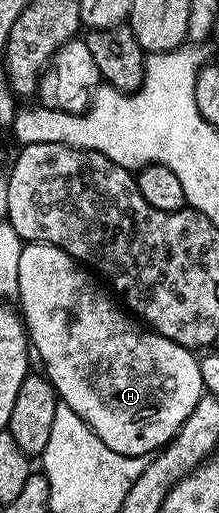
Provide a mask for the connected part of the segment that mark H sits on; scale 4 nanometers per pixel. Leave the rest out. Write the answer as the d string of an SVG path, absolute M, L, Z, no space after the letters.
M22 244L17 292L21 301L19 312L32 348L40 357L43 372L57 390L58 398L89 424L93 434L103 439L111 451L128 457L156 454L173 440L203 396L199 360L194 350L154 333L130 316L108 292L105 294L97 286L96 280L98 278L82 262L59 247Z

